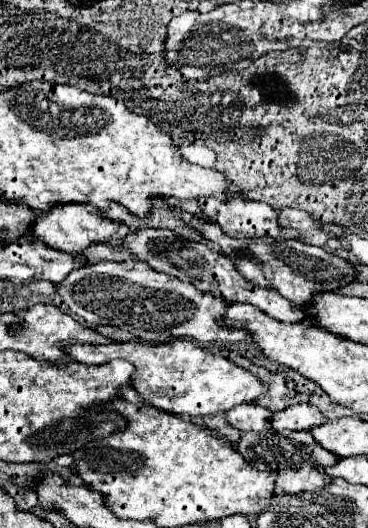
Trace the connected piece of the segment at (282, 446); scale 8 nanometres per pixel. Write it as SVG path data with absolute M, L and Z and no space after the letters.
M264 429L262 433L250 431L242 435L236 449L244 455L248 463L252 465L262 463L266 469L276 471L280 475L276 479L276 485L290 495L324 489L324 485L332 481L332 477L324 475L324 467L328 469L336 465L336 461L340 461L340 457L336 457L334 453L328 453L328 449L322 449L322 445L312 439L310 431L284 431L284 433L276 433L274 429Z

